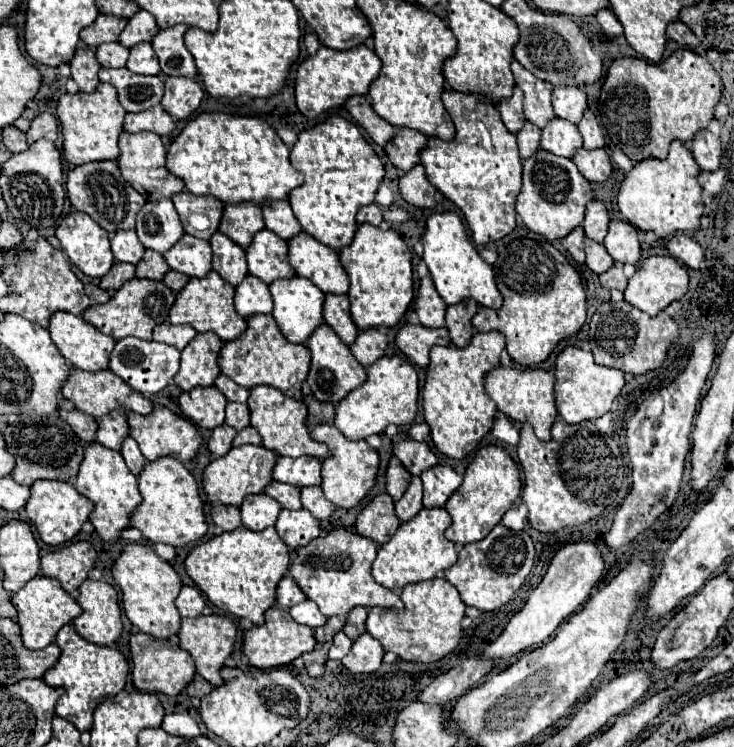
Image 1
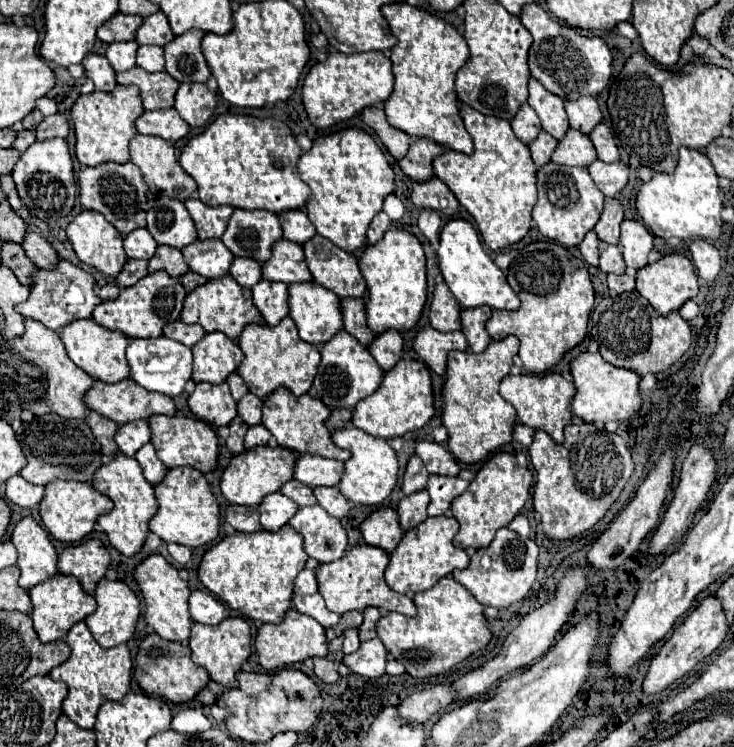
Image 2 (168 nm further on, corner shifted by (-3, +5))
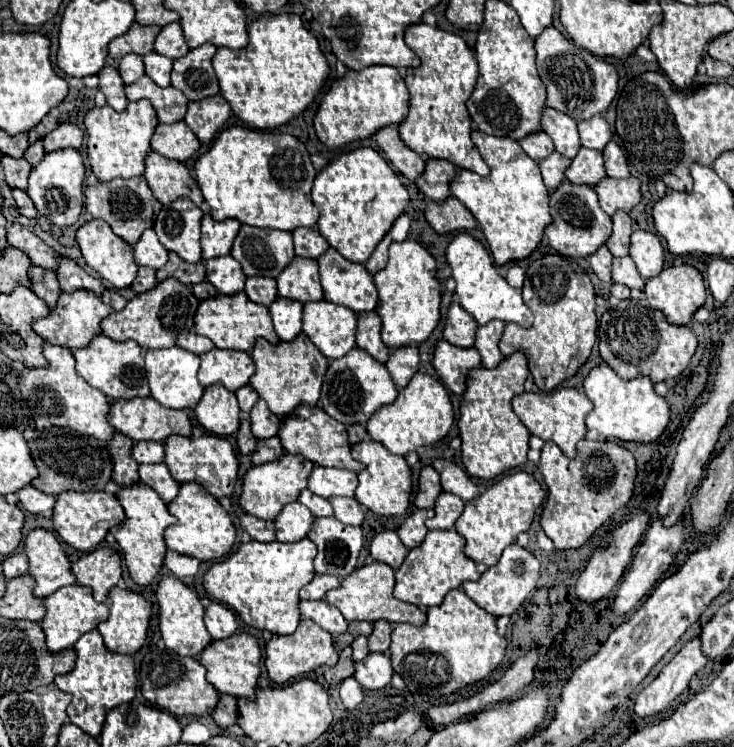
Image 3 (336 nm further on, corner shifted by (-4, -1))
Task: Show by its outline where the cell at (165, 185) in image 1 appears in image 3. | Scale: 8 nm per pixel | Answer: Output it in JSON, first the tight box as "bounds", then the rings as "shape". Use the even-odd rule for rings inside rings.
{"bounds":[144,152,204,206],"shape":[[[150,152],[146,158],[146,174],[144,178],[148,180],[150,190],[154,192],[154,196],[166,206],[178,198],[182,198],[184,194],[196,204],[200,206],[204,202],[202,192],[196,184],[196,180],[192,178],[190,170],[180,164],[180,162],[172,162],[168,158],[164,158],[158,152]]]}

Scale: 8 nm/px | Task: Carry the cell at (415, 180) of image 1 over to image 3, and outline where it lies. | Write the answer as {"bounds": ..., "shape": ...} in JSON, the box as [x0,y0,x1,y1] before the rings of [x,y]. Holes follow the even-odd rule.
{"bounds":[426,198,478,234],"shape":[[[456,198],[444,202],[430,202],[426,208],[426,220],[438,234],[464,232],[478,226],[472,212]]]}

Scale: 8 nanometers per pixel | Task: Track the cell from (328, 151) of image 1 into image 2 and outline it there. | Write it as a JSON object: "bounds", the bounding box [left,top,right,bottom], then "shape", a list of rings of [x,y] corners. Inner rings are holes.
{"bounds":[297,128,395,252],"shape":[[[343,128],[319,136],[313,140],[311,150],[297,160],[297,170],[311,188],[305,212],[317,234],[329,238],[345,252],[361,248],[371,218],[381,210],[383,198],[395,190],[395,174],[375,140],[361,128]]]}

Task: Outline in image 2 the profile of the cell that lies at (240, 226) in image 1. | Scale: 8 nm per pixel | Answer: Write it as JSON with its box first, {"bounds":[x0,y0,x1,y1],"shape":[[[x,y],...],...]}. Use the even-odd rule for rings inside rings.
{"bounds":[221,208,283,262],"shape":[[[237,208],[221,240],[235,256],[265,262],[271,256],[271,244],[281,236],[283,232],[275,212],[241,212]]]}

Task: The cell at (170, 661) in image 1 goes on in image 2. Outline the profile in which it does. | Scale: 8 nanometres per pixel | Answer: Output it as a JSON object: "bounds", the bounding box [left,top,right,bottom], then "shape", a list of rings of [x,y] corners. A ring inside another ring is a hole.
{"bounds":[133,634,209,702],"shape":[[[149,634],[141,640],[133,676],[147,694],[155,694],[171,702],[187,702],[195,698],[195,694],[209,682],[207,670],[191,660],[191,650],[187,642],[169,642],[163,640],[159,634]]]}

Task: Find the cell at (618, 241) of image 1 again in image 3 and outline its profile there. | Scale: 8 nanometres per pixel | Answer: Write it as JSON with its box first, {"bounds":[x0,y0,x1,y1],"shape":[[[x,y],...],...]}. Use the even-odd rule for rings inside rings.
{"bounds":[630,230,664,278],"shape":[[[636,230],[632,234],[630,256],[636,262],[642,278],[658,276],[664,270],[664,246],[652,232]]]}

